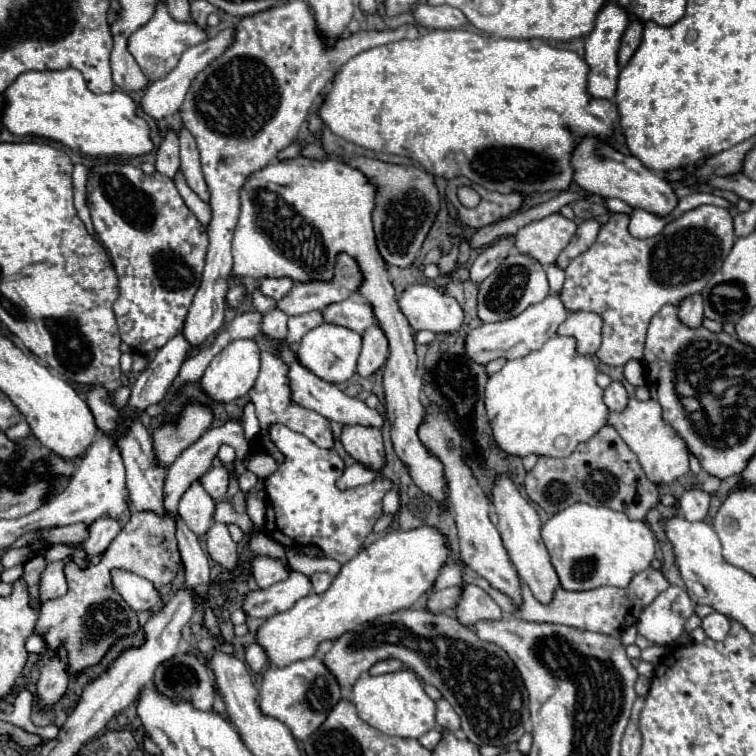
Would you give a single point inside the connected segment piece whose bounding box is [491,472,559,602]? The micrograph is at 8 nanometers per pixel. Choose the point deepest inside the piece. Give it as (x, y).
(519, 525)

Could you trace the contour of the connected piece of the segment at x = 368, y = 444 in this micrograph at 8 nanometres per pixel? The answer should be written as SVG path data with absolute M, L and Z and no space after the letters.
M361 424L343 426L341 442L357 462L375 470L381 470L385 466L385 450L379 428Z

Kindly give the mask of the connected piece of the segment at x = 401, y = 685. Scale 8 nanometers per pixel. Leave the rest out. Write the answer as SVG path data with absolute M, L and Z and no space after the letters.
M399 670L393 674L371 676L363 674L353 686L353 704L357 706L359 718L389 736L419 738L421 734L435 728L435 702L425 694L423 684L411 670Z

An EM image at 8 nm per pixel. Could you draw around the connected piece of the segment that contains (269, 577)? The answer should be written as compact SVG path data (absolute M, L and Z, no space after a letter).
M255 556L253 558L253 578L259 588L269 588L279 580L285 580L289 572L283 568L279 560L273 560L269 556Z

